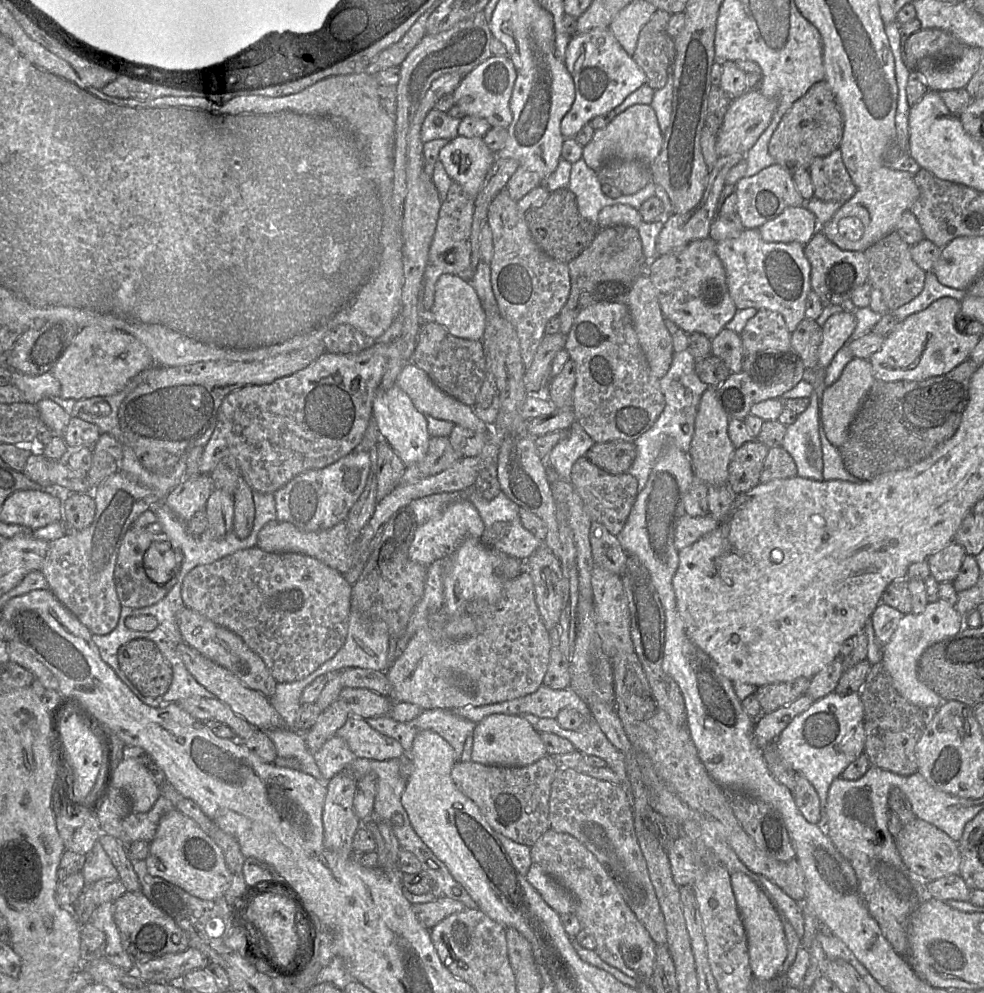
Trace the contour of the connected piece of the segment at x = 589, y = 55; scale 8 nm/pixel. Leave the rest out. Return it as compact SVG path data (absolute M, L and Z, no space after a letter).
M595 28L584 34L573 35L567 46L565 65L575 85L575 99L560 123L565 139L575 137L586 123L614 109L648 82L644 71L625 52L609 28Z

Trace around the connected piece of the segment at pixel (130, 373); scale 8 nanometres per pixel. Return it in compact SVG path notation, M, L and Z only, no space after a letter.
M86 326L78 331L50 371L61 384L60 397L79 400L116 394L134 377L154 365L147 348L132 335Z

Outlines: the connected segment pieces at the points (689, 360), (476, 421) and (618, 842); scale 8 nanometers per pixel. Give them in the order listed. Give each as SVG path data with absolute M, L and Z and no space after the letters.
M689 349L674 352L669 370L659 379L660 389L665 399L664 409L653 425L634 441L636 457L627 471L636 478L638 492L644 488L657 458L668 442L672 442L681 451L688 453L694 433L698 405L702 394L709 387L696 374L695 361L696 359L690 354Z
M412 362L405 363L397 377L396 385L409 396L422 414L476 432L487 432L491 429L491 425L476 416L471 406L443 392L424 370Z
M557 768L550 789L549 826L550 829L556 832L573 836L594 854L615 883L628 907L645 927L655 944L666 946L667 930L664 916L637 841L634 829L634 816L630 805L630 792L625 786L598 780L570 768Z

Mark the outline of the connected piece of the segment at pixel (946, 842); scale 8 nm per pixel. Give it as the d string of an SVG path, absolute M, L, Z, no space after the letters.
M915 819L904 825L894 838L904 864L923 881L929 882L959 873L961 857L958 842L934 825Z

